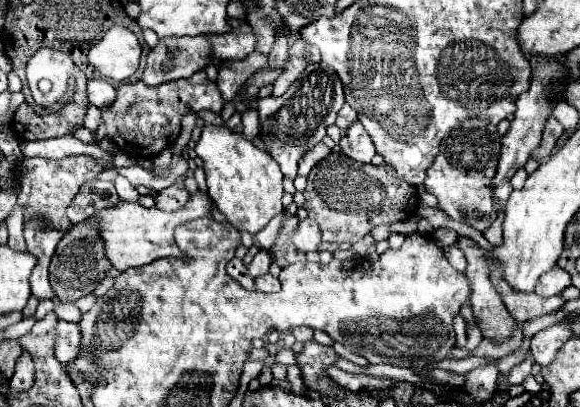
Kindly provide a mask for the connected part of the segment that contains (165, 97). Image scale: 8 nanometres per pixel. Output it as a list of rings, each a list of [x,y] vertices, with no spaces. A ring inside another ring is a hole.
[[[198,71],[188,79],[178,79],[156,87],[146,87],[142,81],[124,83],[118,87],[116,101],[108,107],[102,107],[102,121],[94,135],[98,141],[108,137],[124,153],[128,147],[128,155],[134,155],[134,159],[152,159],[152,155],[158,155],[164,147],[176,141],[180,133],[182,115],[198,113],[204,109],[220,113],[222,105],[224,99],[216,83],[208,81],[204,71]]]

